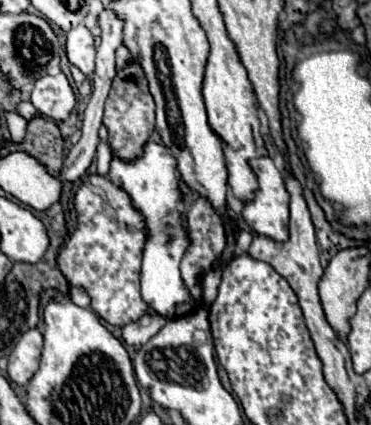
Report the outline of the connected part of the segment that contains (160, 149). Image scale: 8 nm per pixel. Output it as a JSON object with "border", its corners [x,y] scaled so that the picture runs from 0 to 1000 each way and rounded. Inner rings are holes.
{"border":[[[418,332],[391,336],[385,365],[364,374],[305,369],[299,398],[288,412],[310,435],[337,445],[364,482],[396,511],[402,562],[385,581],[385,628],[380,628],[380,699],[385,708],[439,746],[472,746],[472,718],[515,704],[488,642],[482,619],[509,576],[504,544],[488,534],[488,501],[477,496],[477,398],[461,355],[445,341]]]}

